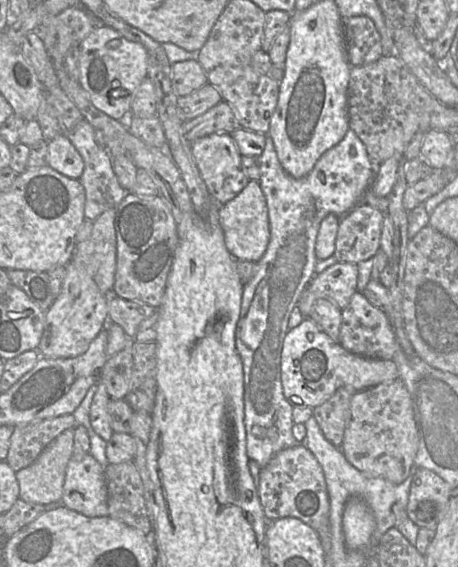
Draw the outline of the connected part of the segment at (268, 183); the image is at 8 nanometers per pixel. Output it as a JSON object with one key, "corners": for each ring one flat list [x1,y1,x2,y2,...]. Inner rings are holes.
{"corners":[[348,129,344,138,337,145,327,150,318,159,313,169,307,175,301,178,295,178,291,176,290,174,288,174,283,169,277,157,277,153,273,145,273,141,268,136,266,138,266,144,263,149,263,152,257,158,258,158,258,164,260,169,260,178,258,182,265,196,266,204,268,208,270,240,263,256,257,262,255,262,255,274,253,275,251,280,243,286,240,315,239,315,239,319,236,326,236,332,235,332,235,347,242,360,242,365,243,365,243,385,244,385,243,401,244,401,244,425,245,425,245,431,246,431,246,452,247,452,247,456,249,460,255,461,260,468,263,468,264,466,268,464,271,458,279,451,286,448,294,447,300,444,300,442,298,442,292,434,292,426,294,424,292,420,293,406,288,401,288,399,285,398,283,394,283,388,281,383,281,351,283,346,283,340,289,330,288,320,289,320,291,311,297,305,302,293,304,292,304,290,306,289,306,287,309,285,310,281,313,279,313,277,316,274,322,273,328,267,338,262,336,257,334,257,333,255,331,255,330,257,322,261,317,260,316,258,315,243,316,243,316,238,317,238,318,230,320,227,320,223,328,214,332,213,332,214,341,216,343,214,346,214,350,210,352,210,355,206,357,206,360,203,368,204,380,210,382,213,387,213,388,198,378,197,372,193,371,186,373,184,373,171,371,168,372,164,370,162,370,156,367,153,365,144,359,139,357,134,351,129]]}

